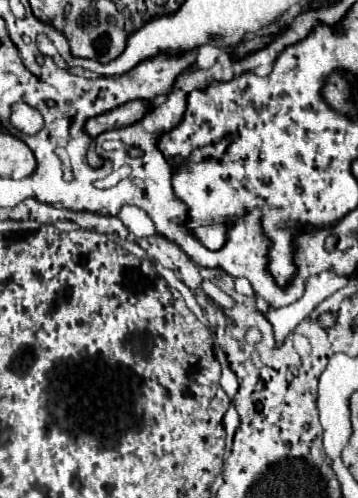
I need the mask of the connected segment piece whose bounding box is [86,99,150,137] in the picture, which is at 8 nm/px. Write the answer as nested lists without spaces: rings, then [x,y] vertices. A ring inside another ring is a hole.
[[[128,101],[104,115],[98,115],[98,117],[92,117],[88,123],[86,123],[86,133],[90,137],[96,137],[104,131],[110,131],[110,129],[118,129],[118,127],[128,127],[128,125],[134,125],[140,121],[140,117],[144,117],[144,113],[148,113],[150,105],[146,101]]]

